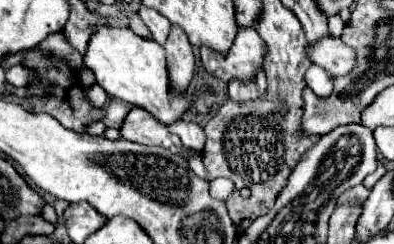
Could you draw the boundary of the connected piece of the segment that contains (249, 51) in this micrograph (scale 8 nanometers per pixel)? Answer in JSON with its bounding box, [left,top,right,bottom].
[201,26,265,82]

